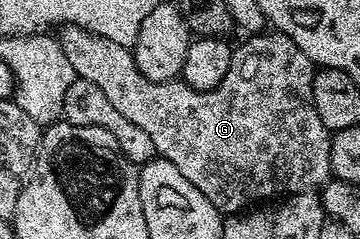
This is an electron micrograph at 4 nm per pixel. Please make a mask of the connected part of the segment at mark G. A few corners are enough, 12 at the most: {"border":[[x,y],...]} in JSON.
{"border":[[56,37],[77,77],[223,215],[331,181],[316,67],[233,47],[215,90],[131,47]]}

